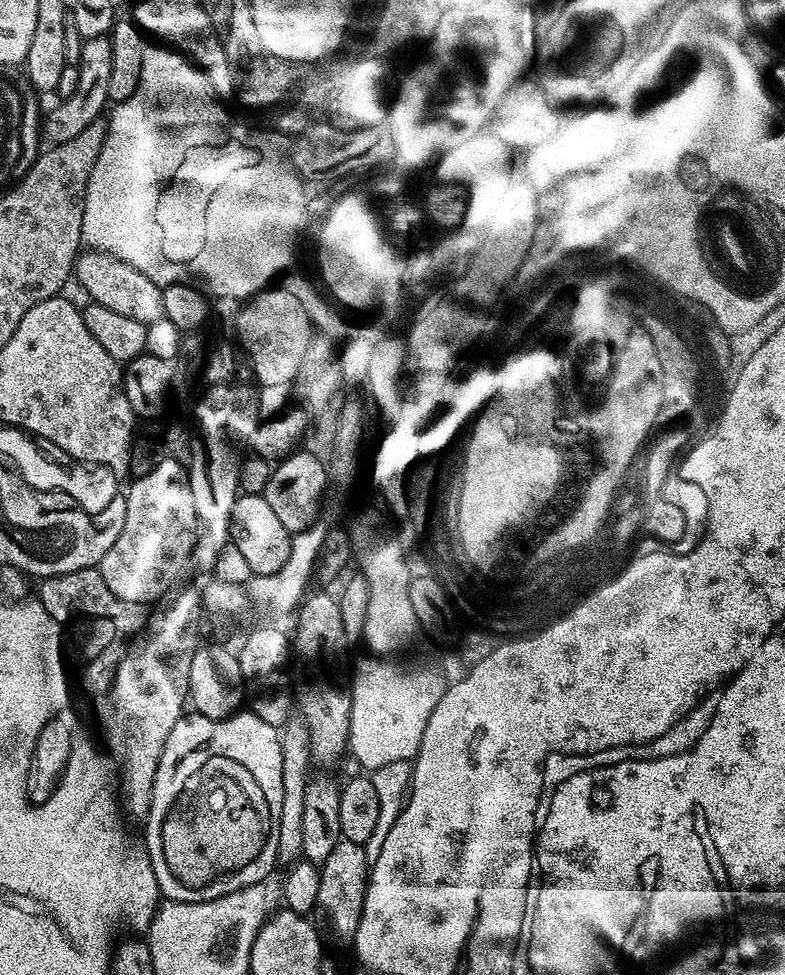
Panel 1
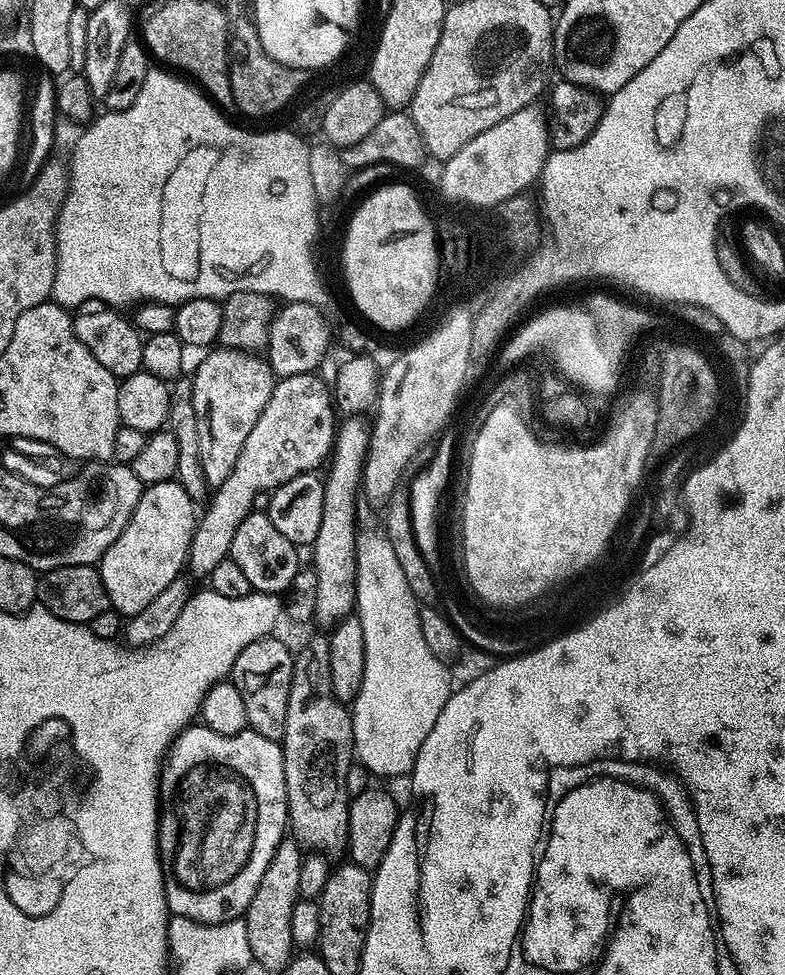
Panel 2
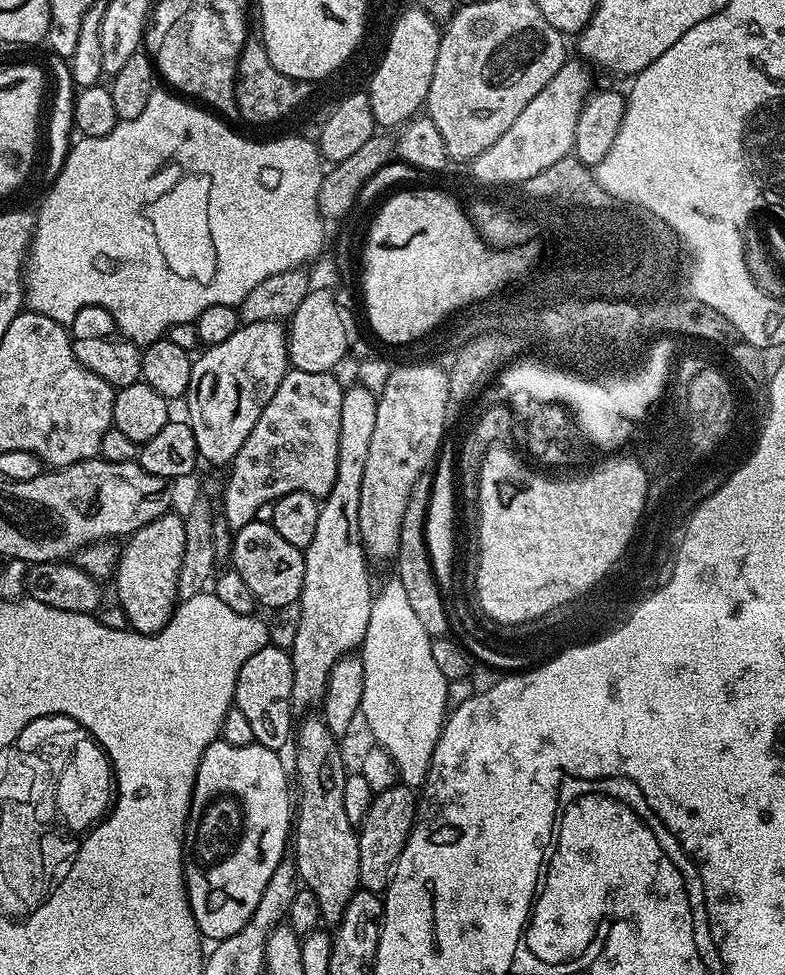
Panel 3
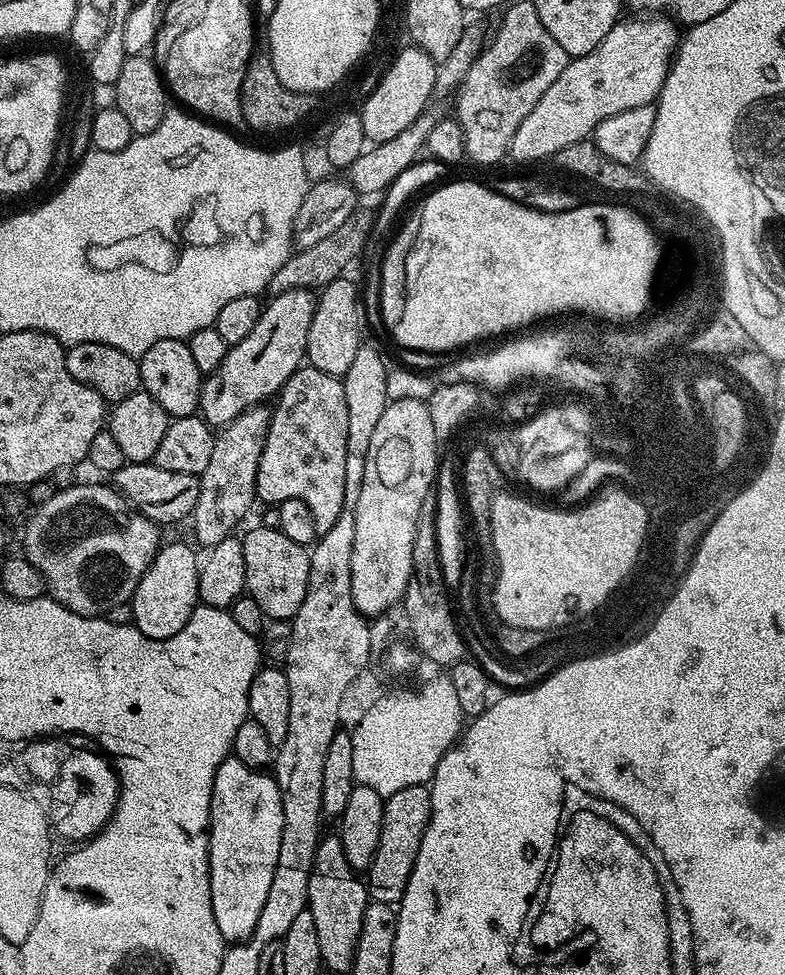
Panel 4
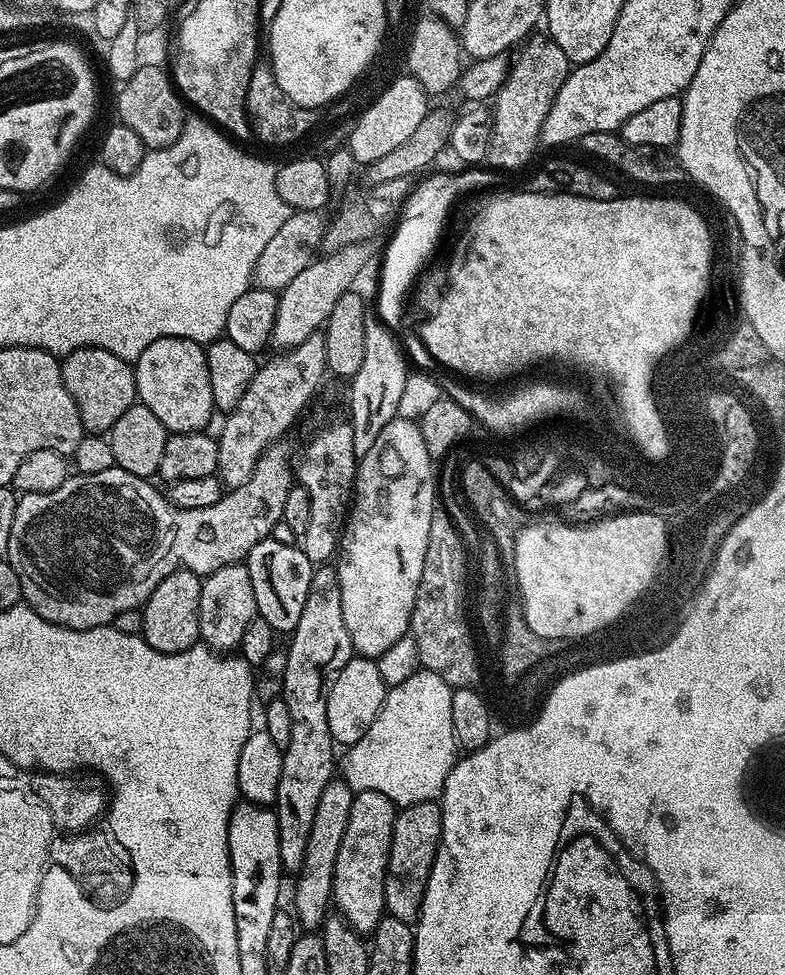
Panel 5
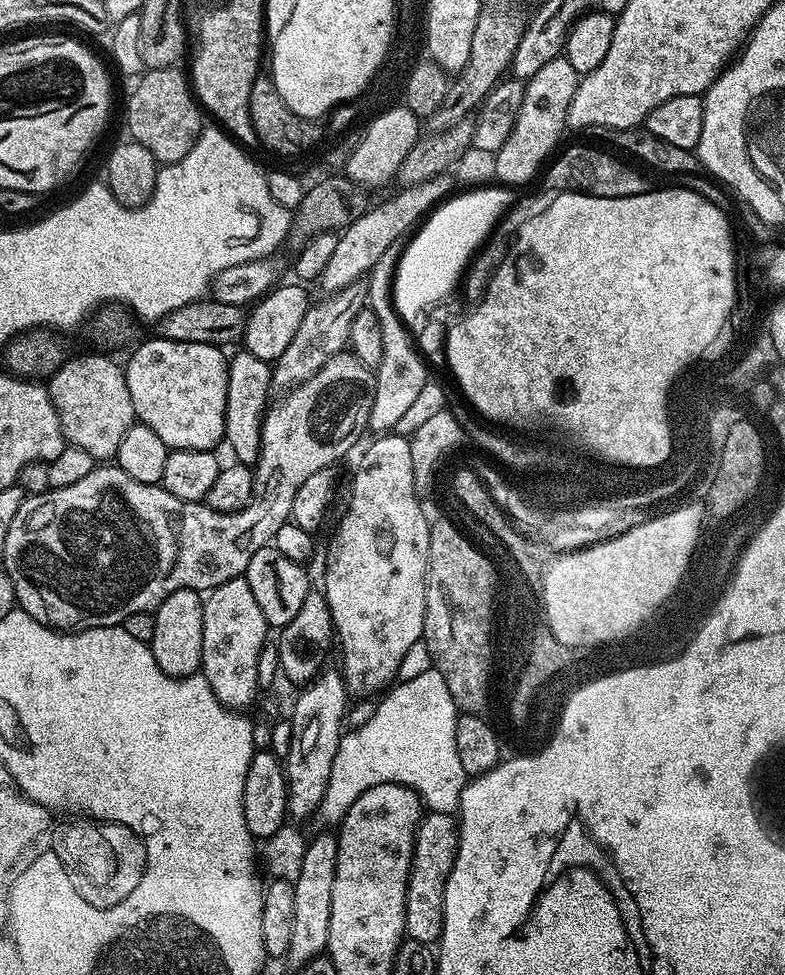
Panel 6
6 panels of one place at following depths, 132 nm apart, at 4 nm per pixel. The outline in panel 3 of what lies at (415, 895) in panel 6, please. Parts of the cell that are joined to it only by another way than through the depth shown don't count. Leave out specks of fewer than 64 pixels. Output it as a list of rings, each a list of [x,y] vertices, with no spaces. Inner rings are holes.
[[[399,782],[391,788],[375,793],[370,802],[370,810],[366,810],[366,818],[358,826],[358,870],[360,871],[360,888],[365,892],[383,893],[388,883],[392,881],[392,873],[402,854],[404,844],[408,841],[408,836],[412,832],[412,824],[416,820],[416,809],[418,807],[418,796],[411,788]]]

